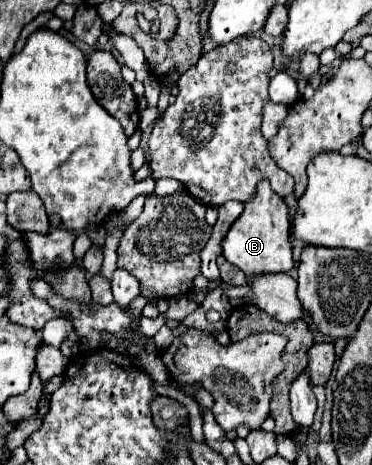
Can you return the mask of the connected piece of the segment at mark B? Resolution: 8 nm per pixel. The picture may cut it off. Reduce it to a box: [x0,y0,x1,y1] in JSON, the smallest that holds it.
[221,182,295,276]

